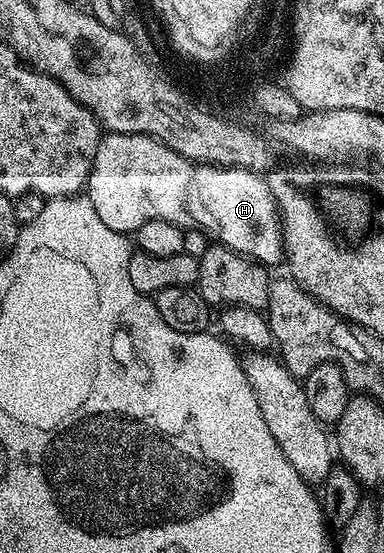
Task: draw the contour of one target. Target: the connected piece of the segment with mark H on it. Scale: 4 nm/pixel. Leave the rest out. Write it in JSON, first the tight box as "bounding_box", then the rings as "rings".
{"bounding_box":[86,134,286,269],"rings":[[[105,134],[94,153],[86,197],[104,224],[121,233],[134,233],[146,225],[146,221],[170,221],[185,229],[200,229],[205,226],[203,223],[212,222],[216,223],[216,228],[210,231],[210,235],[219,246],[239,251],[247,259],[269,269],[275,268],[275,263],[283,264],[286,259],[280,210],[276,208],[268,180],[263,174],[241,167],[210,167],[192,163],[150,135]]]}

